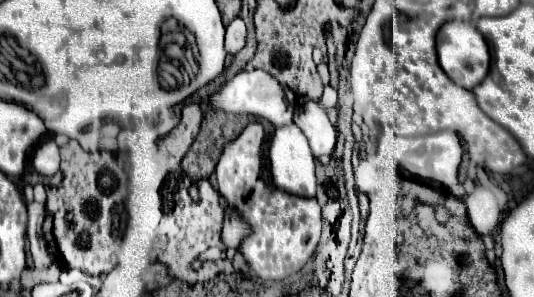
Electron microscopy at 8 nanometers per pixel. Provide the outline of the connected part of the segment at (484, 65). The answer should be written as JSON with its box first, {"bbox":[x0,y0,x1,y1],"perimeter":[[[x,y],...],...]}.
{"bbox":[436,20,490,90],"perimeter":[[[448,20],[444,26],[440,26],[436,34],[436,52],[438,52],[438,62],[446,72],[446,76],[454,84],[466,90],[472,90],[474,86],[478,86],[488,74],[490,48],[484,42],[484,36],[476,30],[474,20]]]}

